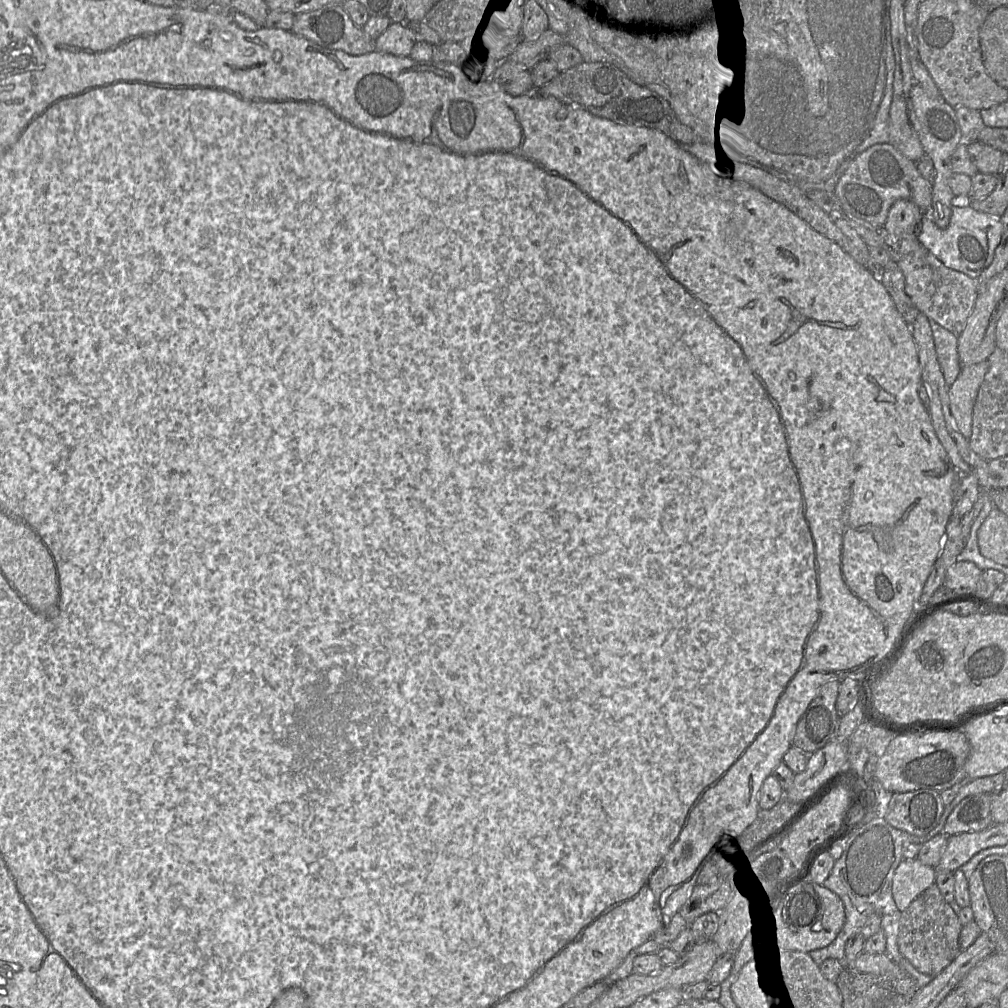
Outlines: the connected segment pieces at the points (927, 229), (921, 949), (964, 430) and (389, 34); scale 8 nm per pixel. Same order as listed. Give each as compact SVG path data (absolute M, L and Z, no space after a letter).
M954 206L949 226L945 229L939 228L926 212L922 215L921 224L918 242L946 267L962 272L974 280L992 263L1005 231L1005 221L1002 218L978 212L970 206Z
M933 884L901 912L897 939L899 951L918 972L938 976L959 954L962 928L958 914L954 912L951 904L944 900L939 888Z
M988 360L961 367L955 382L948 388L950 413L957 429L967 440L972 433L976 397L988 369Z
M392 22L375 40L375 51L409 56L415 43L414 35L405 22Z

